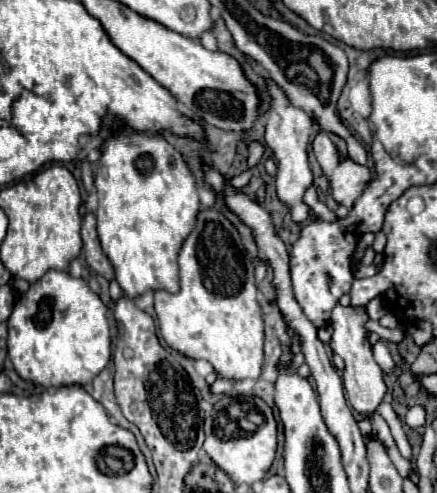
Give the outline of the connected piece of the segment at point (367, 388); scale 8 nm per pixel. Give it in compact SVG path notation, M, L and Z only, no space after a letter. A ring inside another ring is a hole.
M340 302L334 306L332 318L330 318L330 324L332 324L330 348L346 364L346 368L342 372L346 398L360 412L362 418L366 418L366 412L374 412L376 406L382 402L382 398L386 394L386 386L384 386L384 380L382 380L382 370L374 362L372 348L370 348L370 342L368 342L368 330L366 330L368 320L370 320L368 314L364 310L358 310L358 306L342 306Z

